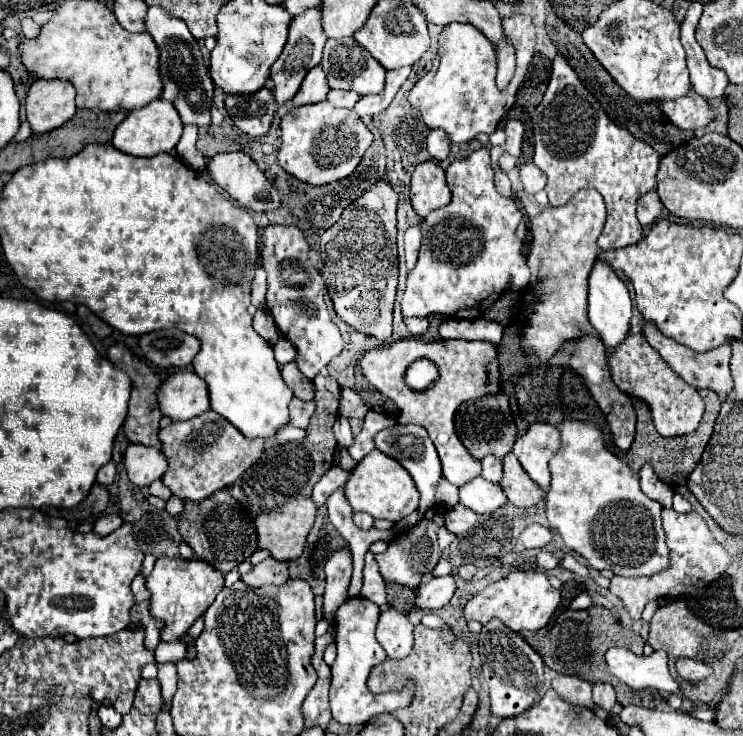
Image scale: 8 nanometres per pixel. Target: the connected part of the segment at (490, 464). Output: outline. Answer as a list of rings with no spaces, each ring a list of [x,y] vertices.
[[[487,455],[481,459],[481,465],[483,465],[483,477],[491,483],[499,483],[501,481],[501,475],[503,475],[503,469],[501,469],[501,461],[493,455]]]

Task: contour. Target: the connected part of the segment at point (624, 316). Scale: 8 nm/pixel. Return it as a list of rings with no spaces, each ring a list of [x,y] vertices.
[[[597,257],[591,275],[589,275],[589,321],[599,331],[607,351],[619,345],[625,335],[629,333],[629,319],[631,319],[631,297],[627,285],[617,277],[609,263]]]

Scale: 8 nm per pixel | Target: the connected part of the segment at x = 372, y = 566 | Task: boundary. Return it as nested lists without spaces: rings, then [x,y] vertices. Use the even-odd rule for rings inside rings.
[[[371,553],[365,555],[365,569],[363,569],[363,587],[361,587],[361,597],[369,599],[377,605],[387,603],[387,595],[385,595],[385,581],[379,573],[379,567],[373,559]]]

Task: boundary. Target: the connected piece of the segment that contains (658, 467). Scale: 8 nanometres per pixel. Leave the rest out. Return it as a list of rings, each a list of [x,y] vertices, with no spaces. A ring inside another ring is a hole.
[[[701,389],[699,393],[701,393],[701,397],[703,397],[703,401],[705,401],[705,415],[703,415],[703,421],[701,421],[699,429],[697,429],[695,433],[691,433],[691,435],[671,437],[671,439],[661,437],[661,435],[655,431],[655,425],[653,425],[653,419],[651,419],[651,411],[649,411],[647,403],[643,403],[643,401],[639,401],[639,399],[631,399],[631,401],[633,401],[633,407],[635,407],[635,411],[637,411],[637,435],[635,435],[635,441],[633,441],[631,449],[625,451],[625,453],[621,453],[619,457],[621,457],[633,471],[639,471],[645,463],[649,463],[649,465],[653,467],[655,475],[657,475],[663,483],[667,483],[667,485],[671,485],[671,487],[685,485],[685,483],[687,483],[687,477],[689,477],[691,471],[697,467],[697,463],[699,463],[699,459],[701,459],[701,455],[703,455],[703,451],[705,451],[705,447],[707,447],[711,435],[713,435],[713,425],[715,425],[715,419],[717,419],[717,415],[719,415],[719,409],[721,409],[721,401],[719,401],[719,397],[717,397],[715,391],[711,391],[711,389]]]

